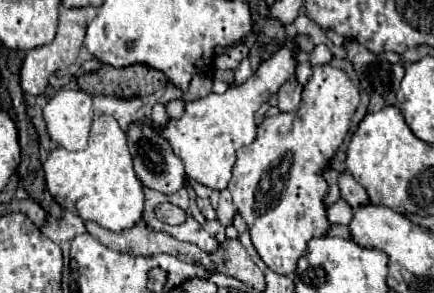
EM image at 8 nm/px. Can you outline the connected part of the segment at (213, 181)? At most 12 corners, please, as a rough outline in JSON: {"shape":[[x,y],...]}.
{"shape":[[292,43],[246,83],[156,129],[190,179],[226,189],[254,113],[294,79]]}

